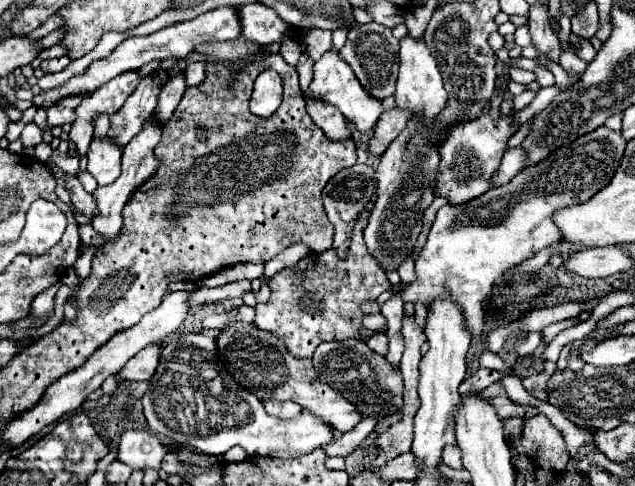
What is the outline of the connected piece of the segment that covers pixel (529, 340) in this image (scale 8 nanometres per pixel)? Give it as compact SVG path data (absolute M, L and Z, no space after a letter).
M529 333L529 335L525 335L525 337L517 343L517 353L519 353L519 357L533 355L539 345L541 345L541 335L539 335L539 333Z

